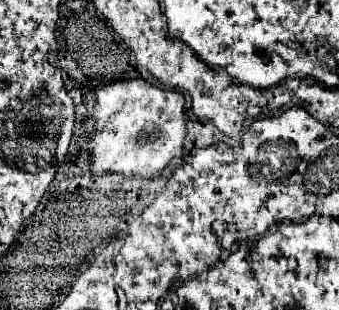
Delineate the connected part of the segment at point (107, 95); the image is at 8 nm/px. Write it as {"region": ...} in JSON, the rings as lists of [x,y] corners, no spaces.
{"region":[[[145,69],[141,77],[103,85],[95,95],[95,137],[89,141],[93,175],[117,173],[125,179],[153,179],[169,165],[171,159],[183,155],[183,139],[187,135],[183,117],[184,92],[179,93],[173,87],[161,85]]]}

